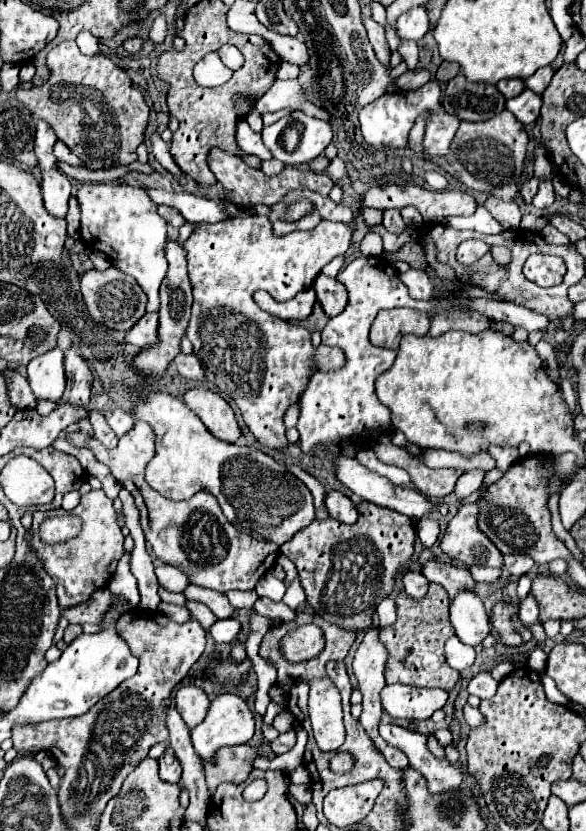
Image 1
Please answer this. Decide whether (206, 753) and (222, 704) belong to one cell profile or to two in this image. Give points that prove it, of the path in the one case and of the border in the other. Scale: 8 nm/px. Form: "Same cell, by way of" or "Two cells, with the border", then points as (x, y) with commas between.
Same cell, by way of (202, 746)

